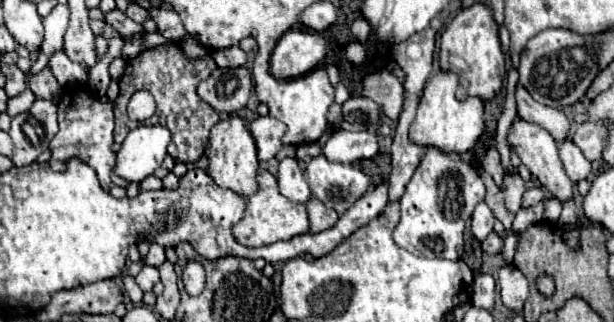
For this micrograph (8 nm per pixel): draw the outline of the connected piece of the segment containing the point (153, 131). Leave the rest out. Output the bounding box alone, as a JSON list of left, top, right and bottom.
[116,125,170,181]

